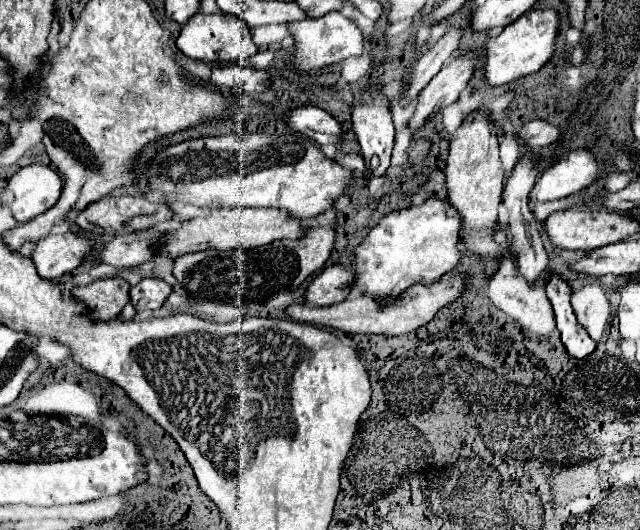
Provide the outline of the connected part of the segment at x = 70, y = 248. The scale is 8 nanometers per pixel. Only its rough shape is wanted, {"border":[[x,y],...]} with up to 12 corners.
{"border":[[76,234],[46,236],[30,258],[38,274],[56,280],[90,252]]}

